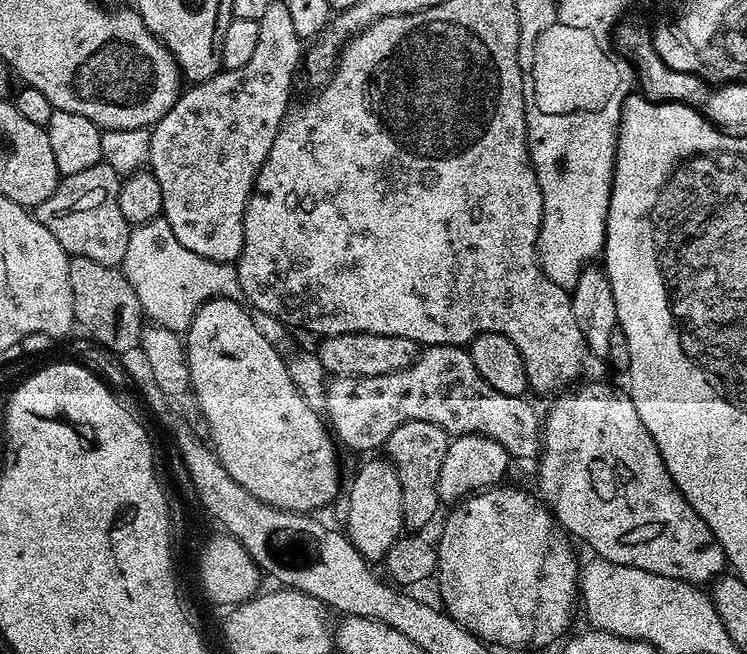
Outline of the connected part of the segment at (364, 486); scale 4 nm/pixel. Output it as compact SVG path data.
M368 458L364 465L356 472L356 477L352 480L352 485L347 485L346 496L348 492L348 528L346 527L346 535L348 541L357 548L360 553L363 554L364 559L369 562L383 561L384 555L390 550L390 546L394 546L394 542L399 540L402 535L402 529L404 528L404 519L402 518L402 482L398 482L398 474L396 473L396 467L389 462L386 458L380 458L380 460L372 460L376 458Z

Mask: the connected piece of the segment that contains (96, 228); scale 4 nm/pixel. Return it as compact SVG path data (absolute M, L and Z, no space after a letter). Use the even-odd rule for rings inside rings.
M105 162L90 166L90 170L78 170L78 174L63 177L57 184L54 194L50 194L46 202L42 202L35 208L36 220L42 222L42 226L46 226L50 234L54 234L54 238L58 238L62 250L68 253L69 257L81 256L93 259L94 262L104 263L108 267L120 266L126 254L130 233L130 225L122 216L121 207L118 206L121 181L122 176Z

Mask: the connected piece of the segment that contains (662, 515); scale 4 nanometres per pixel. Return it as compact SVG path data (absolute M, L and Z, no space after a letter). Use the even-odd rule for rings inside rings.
M584 382L560 394L565 394L565 396L557 395L555 397L555 399L557 398L556 405L549 410L548 416L546 412L543 417L542 455L538 460L538 463L540 463L539 495L544 503L552 509L552 515L564 527L564 531L568 533L569 537L575 538L577 541L580 539L586 547L593 548L596 551L593 553L599 559L609 560L622 566L634 566L638 570L650 570L650 574L662 574L666 578L678 578L684 580L687 584L707 585L725 571L726 561L722 546L714 538L710 526L706 526L706 522L693 510L690 502L686 502L686 498L682 498L678 486L674 486L674 478L670 478L670 474L666 470L666 462L662 462L662 454L658 454L658 446L654 442L654 438L646 430L646 426L642 426L642 418L638 418L638 410L634 406L631 395L627 391L619 392L612 384L604 383Z

